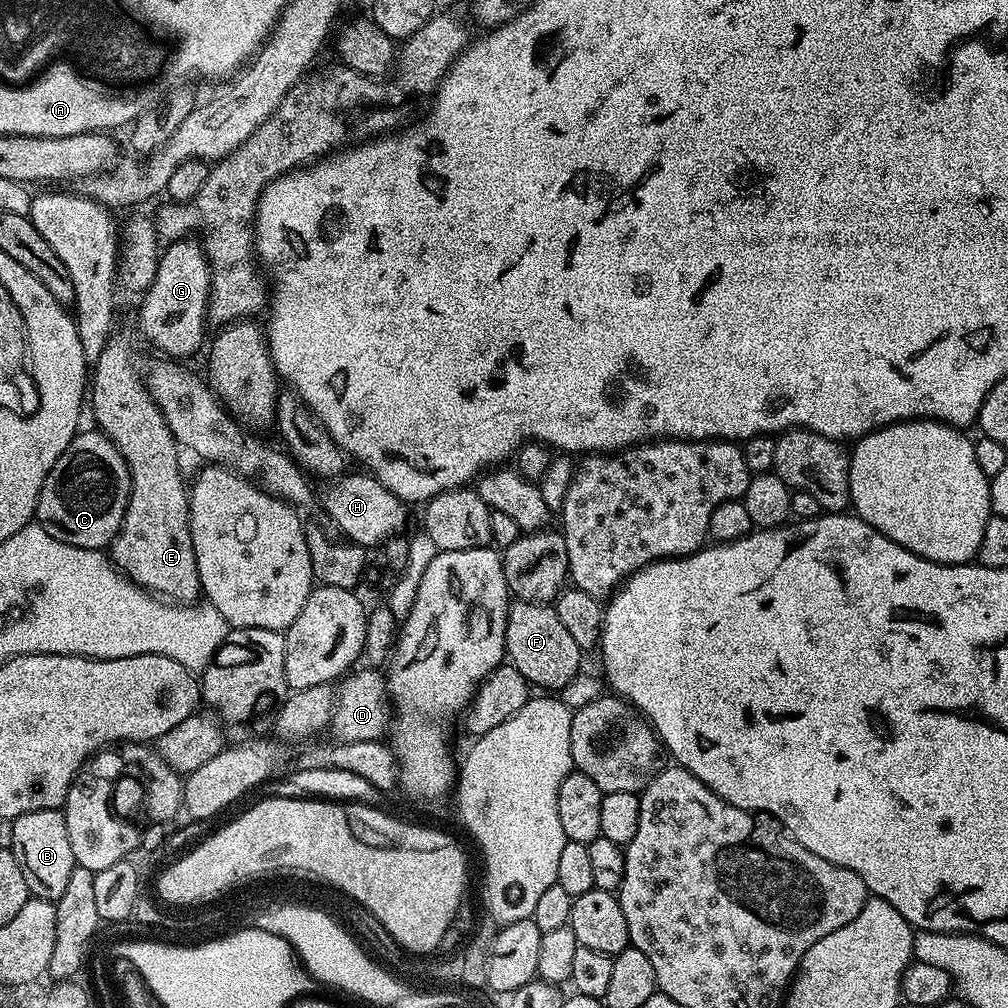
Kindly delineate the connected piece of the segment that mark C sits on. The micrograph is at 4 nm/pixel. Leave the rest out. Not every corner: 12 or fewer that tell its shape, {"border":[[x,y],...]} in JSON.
{"border":[[78,432],[35,517],[51,537],[104,550],[132,478],[112,440]]}

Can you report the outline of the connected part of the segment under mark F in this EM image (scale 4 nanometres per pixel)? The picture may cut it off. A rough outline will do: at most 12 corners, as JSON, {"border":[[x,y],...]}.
{"border":[[513,599],[504,651],[540,690],[582,672],[552,604]]}

